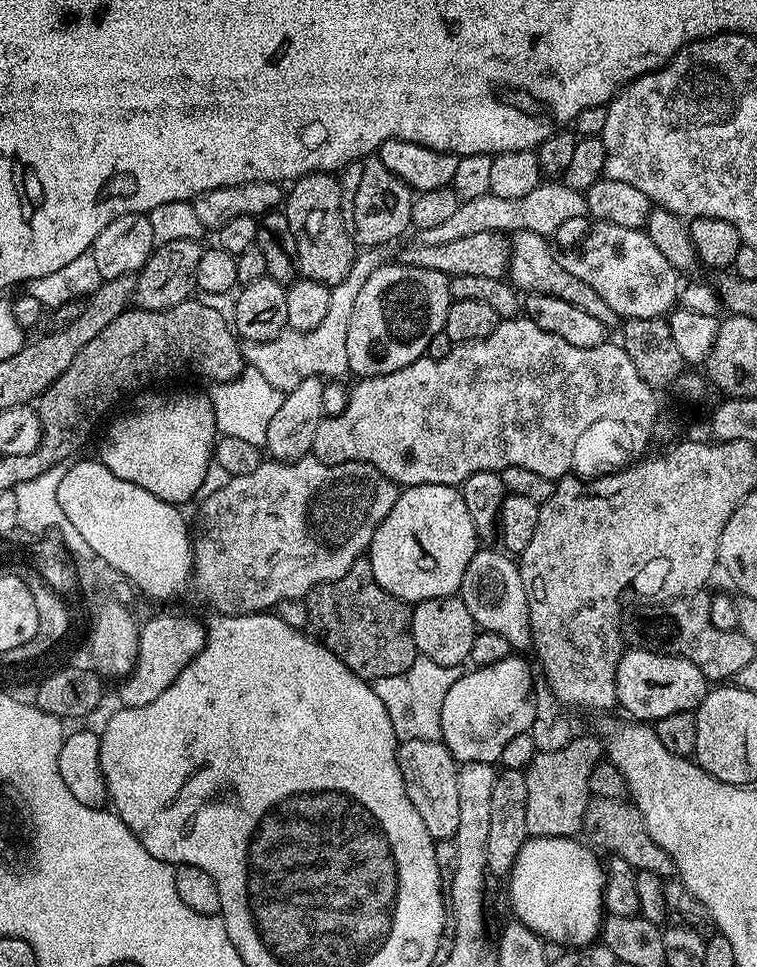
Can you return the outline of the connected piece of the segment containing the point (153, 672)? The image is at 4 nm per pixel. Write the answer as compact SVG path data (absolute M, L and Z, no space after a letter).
M152 616L140 624L140 641L136 664L129 676L120 685L118 700L125 708L146 706L166 690L182 674L182 670L202 649L206 639L203 623L191 620L188 616Z

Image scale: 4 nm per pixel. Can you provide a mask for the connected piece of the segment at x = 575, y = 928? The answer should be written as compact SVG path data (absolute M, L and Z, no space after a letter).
M535 836L529 837L529 840L523 844L522 850L519 851L518 856L515 858L515 864L512 867L508 875L508 890L510 892L510 902L515 912L513 914L517 921L520 921L528 929L534 931L542 939L547 941L558 942L566 946L583 947L591 945L599 936L597 936L599 930L601 933L604 924L604 888L605 888L605 876L603 872L602 862L599 861L598 855L589 845L582 845L579 839L567 836Z

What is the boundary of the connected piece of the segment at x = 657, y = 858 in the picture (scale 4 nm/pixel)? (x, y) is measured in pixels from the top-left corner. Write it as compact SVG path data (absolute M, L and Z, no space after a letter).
M601 796L589 799L588 809L584 815L583 831L588 832L589 838L593 841L588 840L597 849L605 848L605 853L618 858L626 858L626 862L630 862L630 866L637 872L654 870L654 874L665 878L677 875L676 864L670 858L670 854L666 854L666 850L662 850L662 846L658 846L658 842L650 838L642 814L636 809L636 805L627 799L615 800Z

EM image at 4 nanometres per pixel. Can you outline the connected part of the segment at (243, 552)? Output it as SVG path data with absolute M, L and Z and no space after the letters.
M309 454L303 460L274 460L265 459L250 474L233 476L226 482L222 490L215 491L210 498L199 501L200 513L194 520L194 539L192 542L192 580L194 588L200 591L200 596L221 616L250 616L253 612L268 612L275 609L276 604L283 599L301 599L318 584L325 584L331 580L342 578L354 566L356 560L367 553L370 542L374 538L374 530L390 514L398 495L398 485L382 470L370 466L366 462L342 462L341 464L327 464Z

